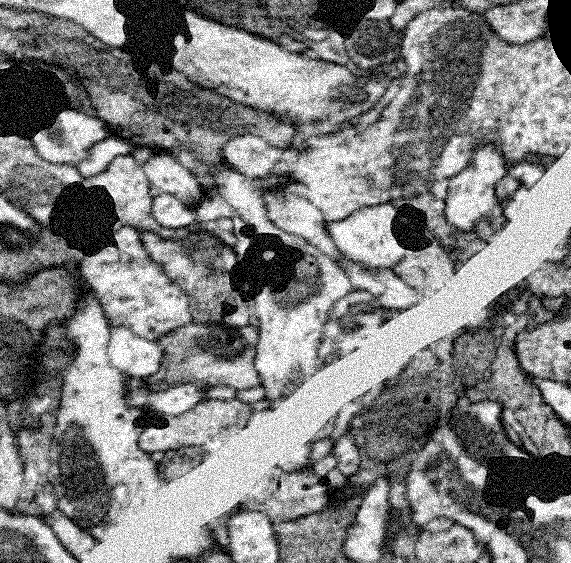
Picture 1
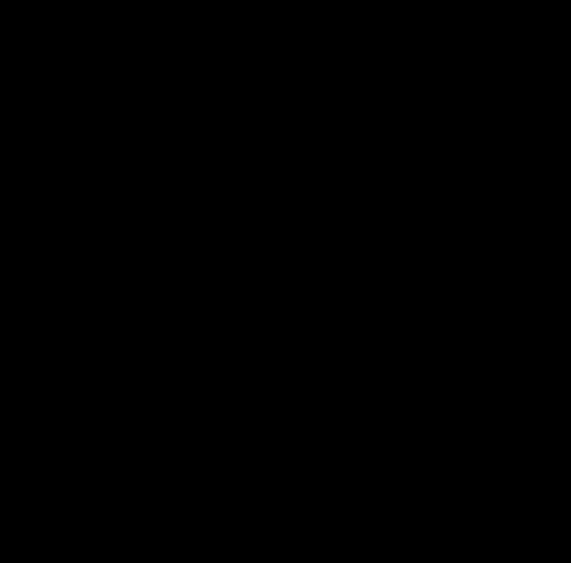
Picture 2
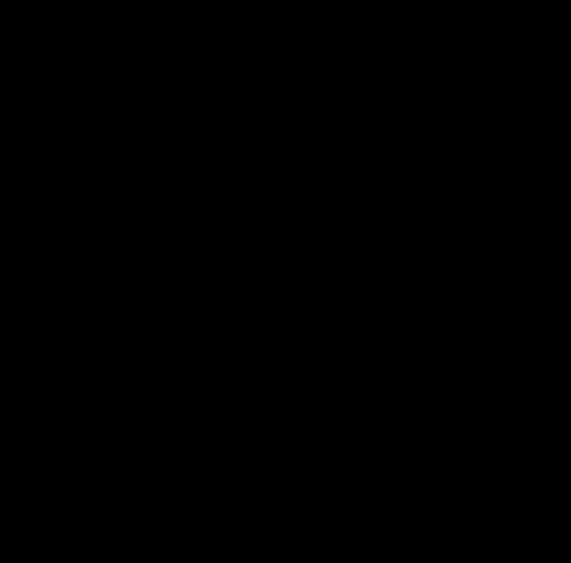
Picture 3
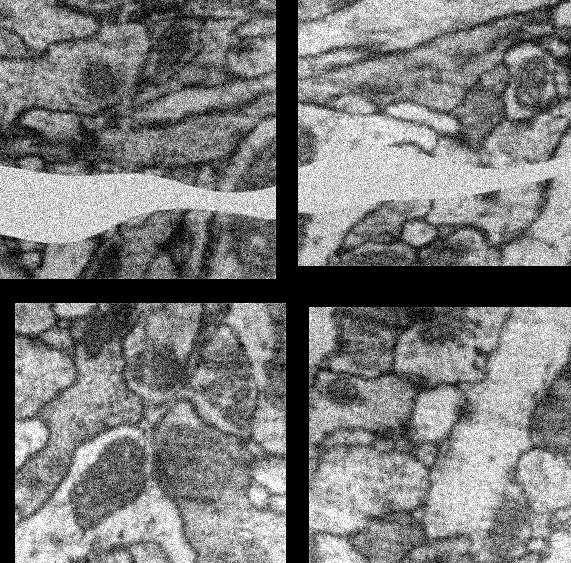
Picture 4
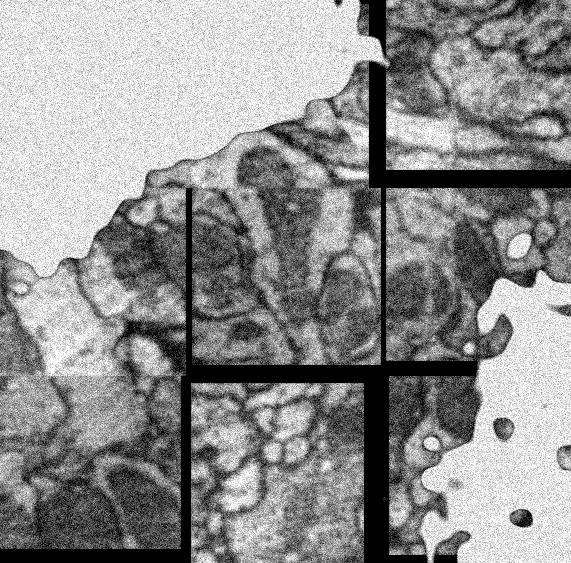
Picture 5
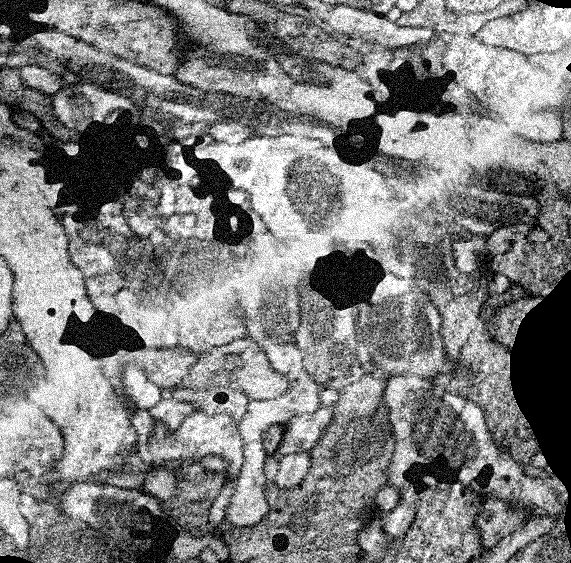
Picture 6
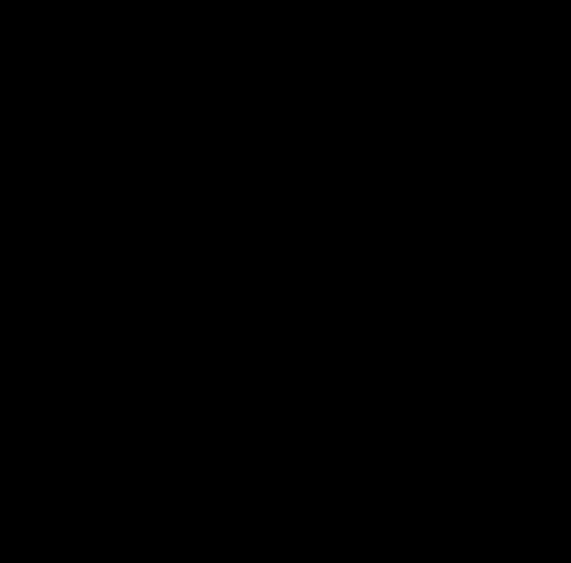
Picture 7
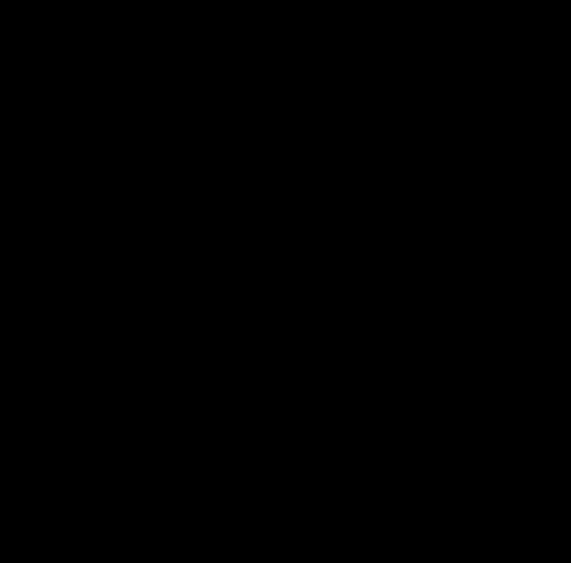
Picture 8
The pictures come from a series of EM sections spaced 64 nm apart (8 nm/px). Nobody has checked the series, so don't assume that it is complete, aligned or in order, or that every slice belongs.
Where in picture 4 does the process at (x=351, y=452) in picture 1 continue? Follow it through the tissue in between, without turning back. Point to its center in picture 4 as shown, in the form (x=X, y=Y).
(x=260, y=497)

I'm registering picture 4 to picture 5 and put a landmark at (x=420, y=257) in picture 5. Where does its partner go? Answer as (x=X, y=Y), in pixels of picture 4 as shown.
(x=157, y=333)

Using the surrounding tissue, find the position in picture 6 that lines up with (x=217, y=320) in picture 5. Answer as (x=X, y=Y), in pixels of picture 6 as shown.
(x=199, y=351)

